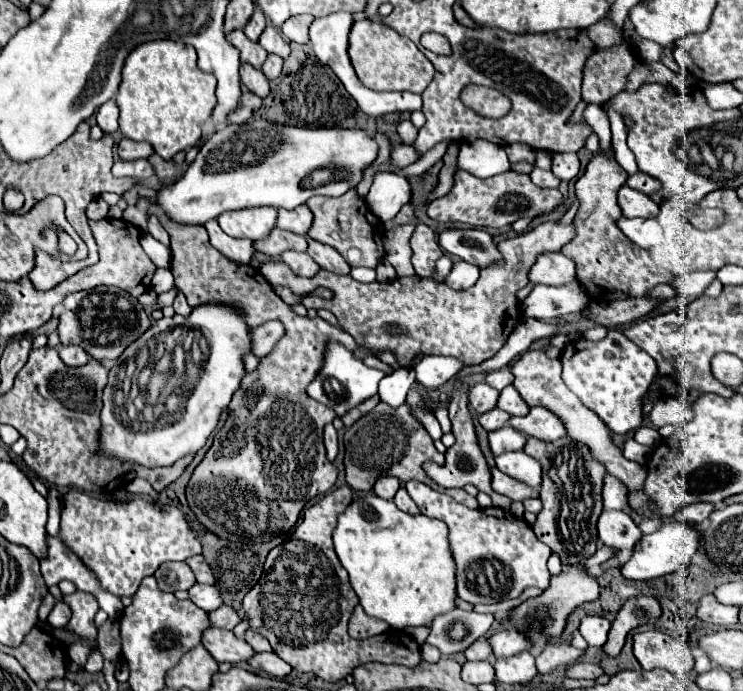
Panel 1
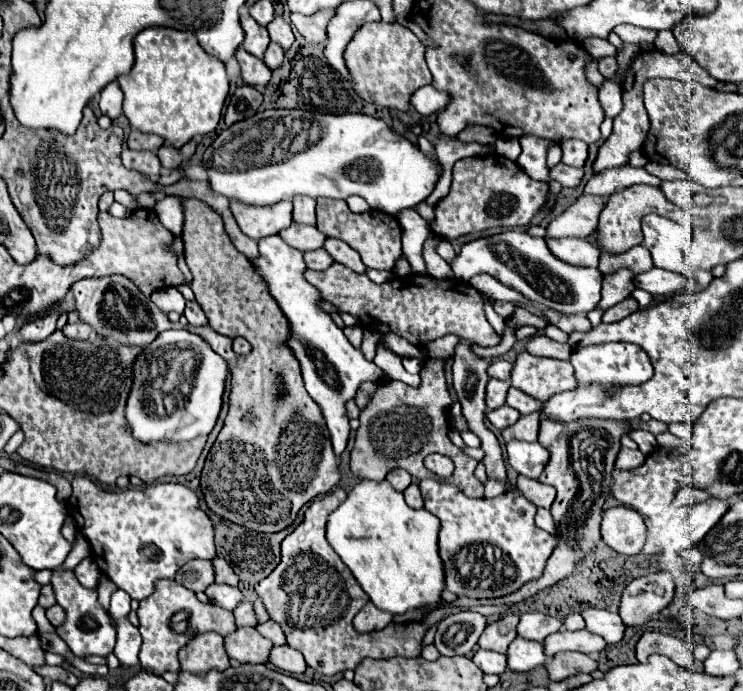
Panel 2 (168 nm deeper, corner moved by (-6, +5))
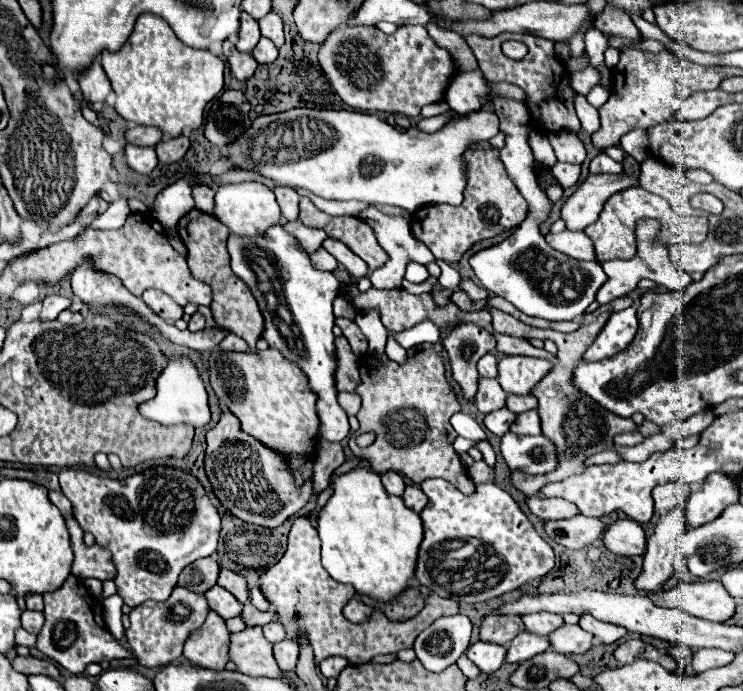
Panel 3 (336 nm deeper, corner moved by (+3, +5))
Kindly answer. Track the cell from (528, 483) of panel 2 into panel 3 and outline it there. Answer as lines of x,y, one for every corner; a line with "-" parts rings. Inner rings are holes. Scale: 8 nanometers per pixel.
527,496
529,510
541,520
559,520
577,514
577,506
563,500
563,498
541,498
541,496

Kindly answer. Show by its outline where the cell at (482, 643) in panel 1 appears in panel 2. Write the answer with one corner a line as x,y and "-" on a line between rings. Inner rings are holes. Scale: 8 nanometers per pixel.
506,614
500,620
492,622
486,626
482,632
478,646
484,650
496,650
496,652
506,652
510,642
518,636
516,634
516,624
520,622
520,616
516,614

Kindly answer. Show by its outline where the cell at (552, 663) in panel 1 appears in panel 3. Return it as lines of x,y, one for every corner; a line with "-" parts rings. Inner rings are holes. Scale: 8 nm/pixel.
563,624
561,628
549,634
549,642
555,652
571,656
571,654
585,654
593,646
593,636
577,624
575,626

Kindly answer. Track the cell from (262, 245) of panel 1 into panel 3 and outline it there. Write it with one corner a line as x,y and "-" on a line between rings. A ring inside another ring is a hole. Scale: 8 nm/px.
299,220
287,222
283,228
285,228
285,232
289,232
291,236
297,238
297,242
301,244
301,248
303,248
307,254
315,252
315,250
321,246
321,242
327,238
327,234
325,234
323,230
307,228
307,226
305,226
303,222
299,222

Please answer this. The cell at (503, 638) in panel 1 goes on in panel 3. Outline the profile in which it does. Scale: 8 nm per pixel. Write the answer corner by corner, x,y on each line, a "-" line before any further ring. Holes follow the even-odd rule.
537,612
537,614
525,614
521,616
527,632
537,636
549,636
555,628
563,624
563,618
553,612

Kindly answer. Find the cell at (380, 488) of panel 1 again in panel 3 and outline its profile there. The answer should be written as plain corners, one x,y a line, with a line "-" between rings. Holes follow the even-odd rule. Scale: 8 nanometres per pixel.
385,472
385,474
381,474
381,480
383,480
383,486
385,486
385,490
389,494
395,494
395,496
403,494
405,482
403,482
403,478
397,472

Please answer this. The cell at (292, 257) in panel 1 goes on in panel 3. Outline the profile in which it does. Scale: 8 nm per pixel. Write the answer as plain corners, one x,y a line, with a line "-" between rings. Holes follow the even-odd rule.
319,248
317,252
313,252
313,254
309,254
309,258
311,258
311,264
317,268
317,270
329,270
329,272
333,272
339,264
337,264
337,260
327,252
327,250
323,250
323,248

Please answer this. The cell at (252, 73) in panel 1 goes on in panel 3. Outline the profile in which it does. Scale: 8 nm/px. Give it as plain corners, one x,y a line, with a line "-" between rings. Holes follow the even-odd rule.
229,40
223,42
223,54
225,54
225,60
229,62
229,68
237,80
245,82
255,74
255,68
257,68
255,58
251,54
239,52
233,42
229,42

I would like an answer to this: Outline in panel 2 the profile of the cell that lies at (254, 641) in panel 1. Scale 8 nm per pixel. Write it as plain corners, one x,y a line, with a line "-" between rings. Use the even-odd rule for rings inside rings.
264,622
264,624
258,624
256,626
256,630
262,634
262,636
266,636
266,638
270,638
274,644
286,644
286,640
284,640
284,630
280,628
280,624
276,624
276,622

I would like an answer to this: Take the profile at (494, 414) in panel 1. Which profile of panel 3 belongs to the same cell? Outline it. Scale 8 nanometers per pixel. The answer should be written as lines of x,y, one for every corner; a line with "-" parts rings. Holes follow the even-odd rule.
501,408
501,410
495,410
495,412
487,414
485,420
483,420
483,424
485,424
485,428
491,430
493,434
503,436
505,432
509,432
509,424
511,424
513,420
515,420
513,412
507,410
507,408

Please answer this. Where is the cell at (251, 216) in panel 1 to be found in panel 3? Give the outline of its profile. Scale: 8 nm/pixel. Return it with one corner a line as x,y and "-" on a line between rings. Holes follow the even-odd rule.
241,182
241,184
225,184
217,188
215,216
225,226
229,226
229,230
237,236
261,236
271,226
279,224
281,210
271,188
267,188
261,182

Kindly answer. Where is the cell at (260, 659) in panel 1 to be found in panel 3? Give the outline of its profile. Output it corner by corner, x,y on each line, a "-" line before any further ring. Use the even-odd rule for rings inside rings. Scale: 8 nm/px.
281,640
273,646
275,660
281,668
281,672
293,672
299,658
299,644
295,640

